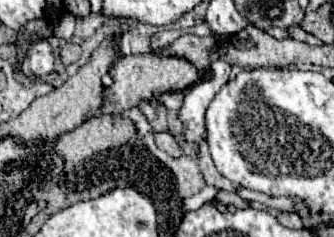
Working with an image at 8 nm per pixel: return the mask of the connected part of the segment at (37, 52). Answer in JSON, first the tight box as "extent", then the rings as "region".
{"extent":[29,39,53,75],"region":[[[43,39],[43,41],[37,41],[31,45],[29,49],[29,61],[31,61],[31,71],[35,75],[45,75],[49,71],[53,71],[53,53],[51,53],[51,47],[49,43]]]}

